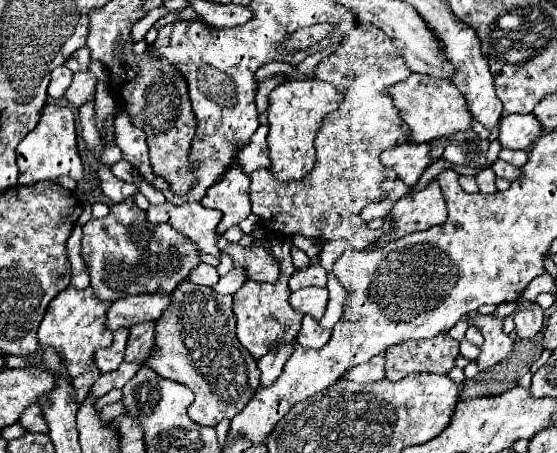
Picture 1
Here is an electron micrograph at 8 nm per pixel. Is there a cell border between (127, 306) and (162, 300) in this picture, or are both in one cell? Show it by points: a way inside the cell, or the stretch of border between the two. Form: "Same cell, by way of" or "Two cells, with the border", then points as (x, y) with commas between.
Same cell, by way of (129, 308)

